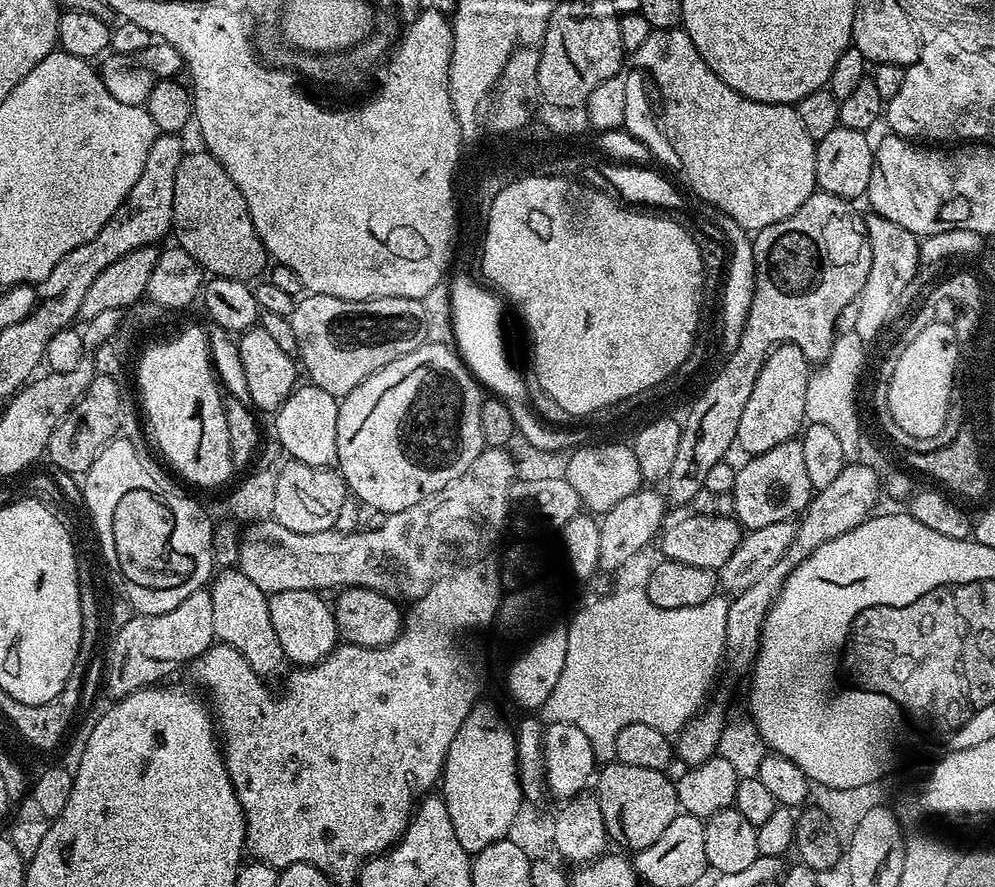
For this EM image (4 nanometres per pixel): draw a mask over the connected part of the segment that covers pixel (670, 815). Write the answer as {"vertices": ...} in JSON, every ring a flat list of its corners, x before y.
{"vertices":[[619,762,603,765,594,780,594,795,602,810,609,841,629,848,624,850,632,854,654,846,670,827,670,822,681,815,673,777,658,770,645,770,642,766,626,766]]}

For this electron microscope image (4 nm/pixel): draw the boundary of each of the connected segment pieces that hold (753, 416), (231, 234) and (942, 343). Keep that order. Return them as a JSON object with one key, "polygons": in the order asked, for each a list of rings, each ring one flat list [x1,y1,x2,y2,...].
{"polygons":[[[777,344,773,347,764,359,762,370,756,376,754,390,750,390,750,398,746,398,742,419,738,422,738,448,748,452,749,457,754,457,778,446,778,442,793,439,805,427,804,411,809,375,810,361,798,346]],[[199,151,184,155,174,177,172,232,176,236,175,243,213,277,255,281,255,276,269,267,270,257,258,238,258,230,254,230,250,210,246,210,246,198,242,198,242,190,234,186,234,178,222,170,218,161,208,151]],[[938,322,922,334,902,353,898,366,888,382,889,410,898,426,914,438,929,438,942,430,948,419,944,400,952,377,952,360,956,359,956,332,945,322]]]}

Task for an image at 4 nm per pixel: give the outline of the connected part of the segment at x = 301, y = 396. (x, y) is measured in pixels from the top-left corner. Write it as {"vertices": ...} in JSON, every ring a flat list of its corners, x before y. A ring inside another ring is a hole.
{"vertices":[[301,383,286,398,286,402,274,413,276,436,291,459,319,468,332,468,338,458,338,410,337,397,326,394,318,385]]}

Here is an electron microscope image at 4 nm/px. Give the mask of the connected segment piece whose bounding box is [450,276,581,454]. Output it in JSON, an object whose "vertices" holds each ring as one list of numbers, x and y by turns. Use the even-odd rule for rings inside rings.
{"vertices":[[456,276,450,280,454,344,468,365,468,371,487,391,488,388,492,391,489,393,495,394,507,404,510,414,514,414,517,433,522,440,524,436,530,447,537,448,540,452,561,454,575,449,581,443,578,433,567,432,564,428,551,428,532,413,532,408,528,405,528,388,524,385,523,378,516,373,515,366,508,361,508,352,504,349,504,328,500,325,504,320,504,312,500,309,501,297,491,287,480,284,475,284,468,276]]}

